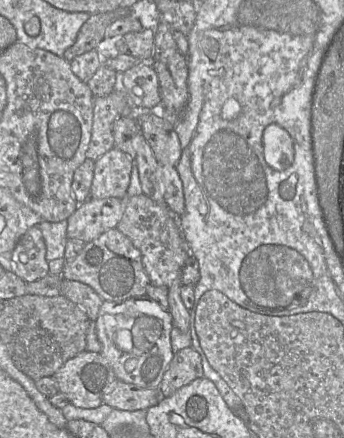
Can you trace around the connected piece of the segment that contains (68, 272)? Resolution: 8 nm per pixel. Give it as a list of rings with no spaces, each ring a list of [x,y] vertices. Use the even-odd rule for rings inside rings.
[[[117,228],[105,231],[86,243],[75,258],[66,260],[62,276],[64,279],[79,281],[90,286],[104,301],[122,301],[144,296],[150,284],[139,250]]]

